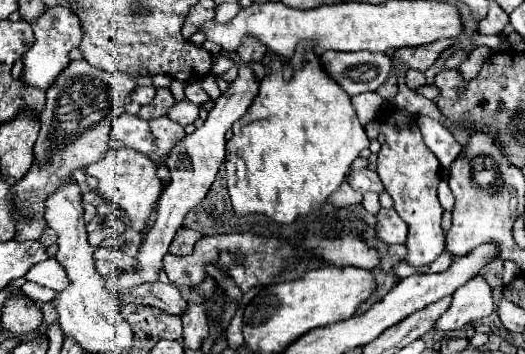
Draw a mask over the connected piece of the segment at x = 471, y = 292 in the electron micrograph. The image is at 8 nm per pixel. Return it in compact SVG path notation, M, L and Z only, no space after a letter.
M474 276L472 280L468 280L454 292L452 298L452 306L444 316L440 316L440 320L434 326L436 332L446 334L452 330L460 330L466 324L488 318L494 312L492 290L482 276Z

